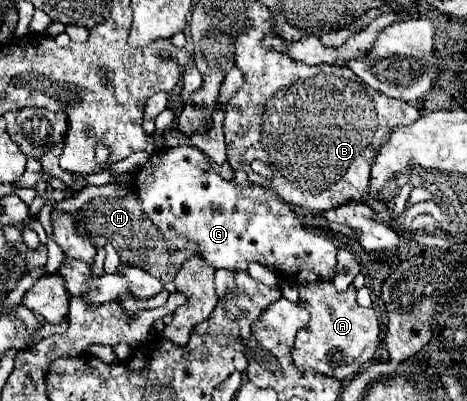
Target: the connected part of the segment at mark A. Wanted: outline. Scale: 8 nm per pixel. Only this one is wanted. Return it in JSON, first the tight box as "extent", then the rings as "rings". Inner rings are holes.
{"extent":[293,282,379,380],"rings":[[[331,282],[299,284],[299,304],[305,304],[311,320],[297,332],[293,360],[299,368],[313,368],[337,380],[353,378],[375,354],[379,346],[379,322],[373,308],[363,308],[355,300],[355,286],[337,292]]]}

